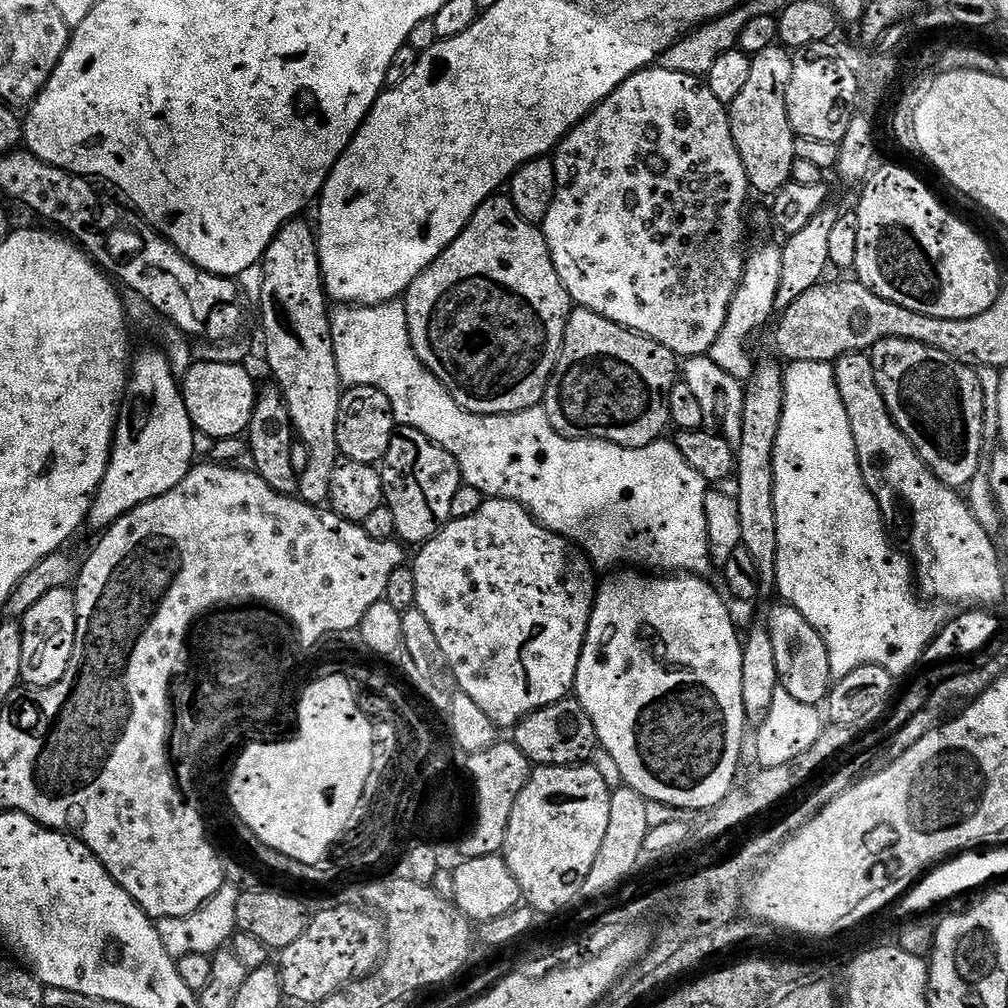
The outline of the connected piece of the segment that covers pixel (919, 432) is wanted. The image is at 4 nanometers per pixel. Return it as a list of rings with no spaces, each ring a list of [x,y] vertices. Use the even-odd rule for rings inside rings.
[[[892,342],[887,345],[888,357],[884,360],[884,365],[879,365],[878,379],[880,381],[880,389],[884,395],[886,406],[890,410],[890,414],[894,418],[894,422],[902,430],[902,434],[914,446],[914,450],[928,465],[930,471],[942,481],[946,487],[964,490],[964,487],[975,478],[980,472],[980,459],[984,456],[984,392],[980,389],[980,380],[973,369],[968,368],[965,364],[960,364],[957,360],[950,359],[946,354],[942,354],[938,350],[930,347],[924,347],[921,344],[910,344],[907,342]]]

